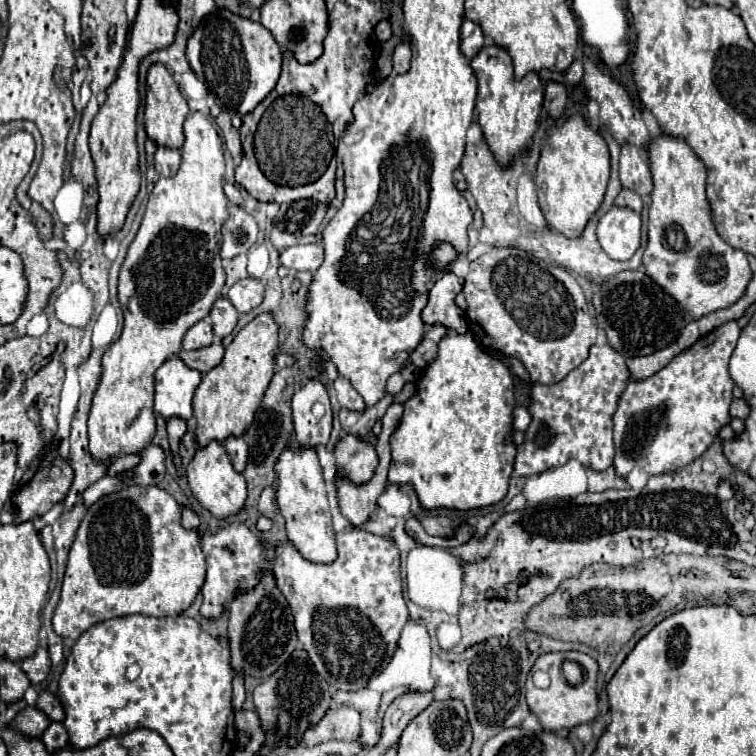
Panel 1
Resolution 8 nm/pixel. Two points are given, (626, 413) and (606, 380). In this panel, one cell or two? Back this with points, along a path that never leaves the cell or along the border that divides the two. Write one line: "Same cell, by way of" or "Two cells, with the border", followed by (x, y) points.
Two cells, with the border (613, 466), (615, 457), (613, 414), (616, 413), (617, 402), (620, 400), (621, 394), (626, 390), (626, 387), (628, 387), (629, 378), (631, 378)

